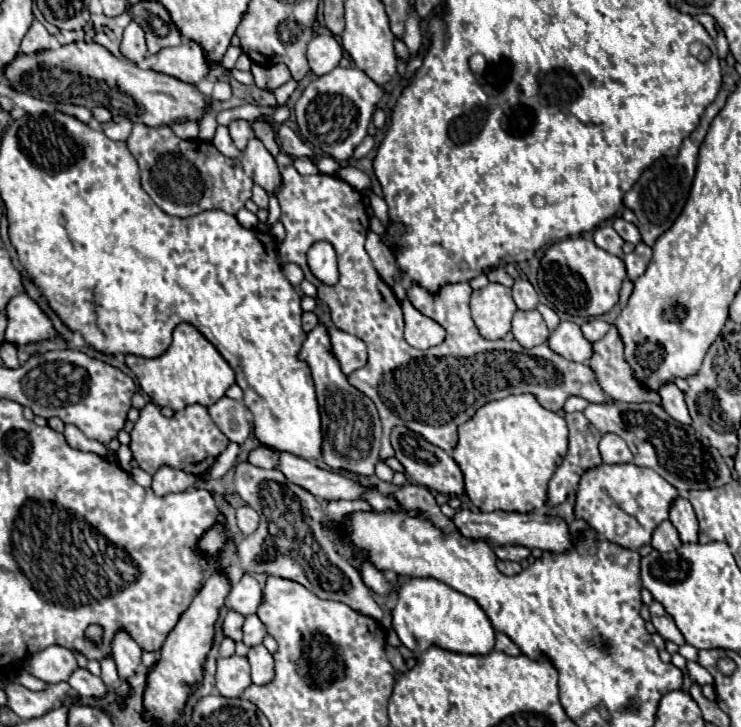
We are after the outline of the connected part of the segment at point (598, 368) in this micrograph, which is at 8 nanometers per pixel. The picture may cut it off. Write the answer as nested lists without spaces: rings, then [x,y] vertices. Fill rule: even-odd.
[[[614,325],[604,335],[604,339],[594,343],[594,355],[588,361],[594,369],[600,387],[616,401],[626,403],[660,403],[660,395],[656,391],[648,391],[648,387],[640,387],[636,379],[632,379],[632,367],[624,359],[624,343],[620,343],[620,333]]]

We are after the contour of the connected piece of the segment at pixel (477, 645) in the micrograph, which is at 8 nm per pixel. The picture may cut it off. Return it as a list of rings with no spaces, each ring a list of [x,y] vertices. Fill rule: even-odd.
[[[410,579],[398,591],[396,607],[392,609],[392,629],[396,631],[402,645],[420,655],[428,647],[436,645],[446,651],[466,655],[486,655],[494,649],[496,631],[478,607],[478,603],[442,581],[436,579]]]

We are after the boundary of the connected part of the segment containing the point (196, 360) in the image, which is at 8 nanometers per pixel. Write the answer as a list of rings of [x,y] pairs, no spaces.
[[[180,323],[174,329],[174,339],[166,353],[154,359],[126,355],[126,365],[138,377],[142,391],[152,397],[152,401],[160,407],[184,409],[188,405],[204,405],[210,407],[220,397],[224,397],[226,389],[234,385],[234,371],[228,361],[220,355],[220,351],[192,325]]]

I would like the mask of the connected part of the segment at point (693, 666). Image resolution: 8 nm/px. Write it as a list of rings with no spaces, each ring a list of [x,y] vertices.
[[[688,663],[688,673],[690,673],[690,679],[696,681],[698,685],[708,685],[708,683],[712,685],[714,683],[714,677],[698,663]]]

